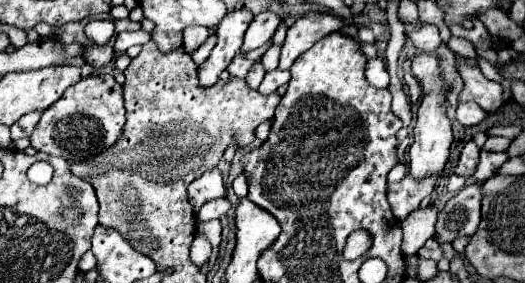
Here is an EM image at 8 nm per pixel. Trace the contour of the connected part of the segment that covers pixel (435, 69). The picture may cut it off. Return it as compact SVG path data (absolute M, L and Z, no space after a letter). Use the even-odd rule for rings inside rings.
M419 53L411 57L411 71L421 83L425 97L419 103L417 111L417 125L415 125L415 141L409 149L409 177L421 181L433 175L441 175L447 159L449 159L449 147L453 143L451 123L447 119L445 107L447 107L447 89L443 85L443 79L439 77L439 61L431 53Z

